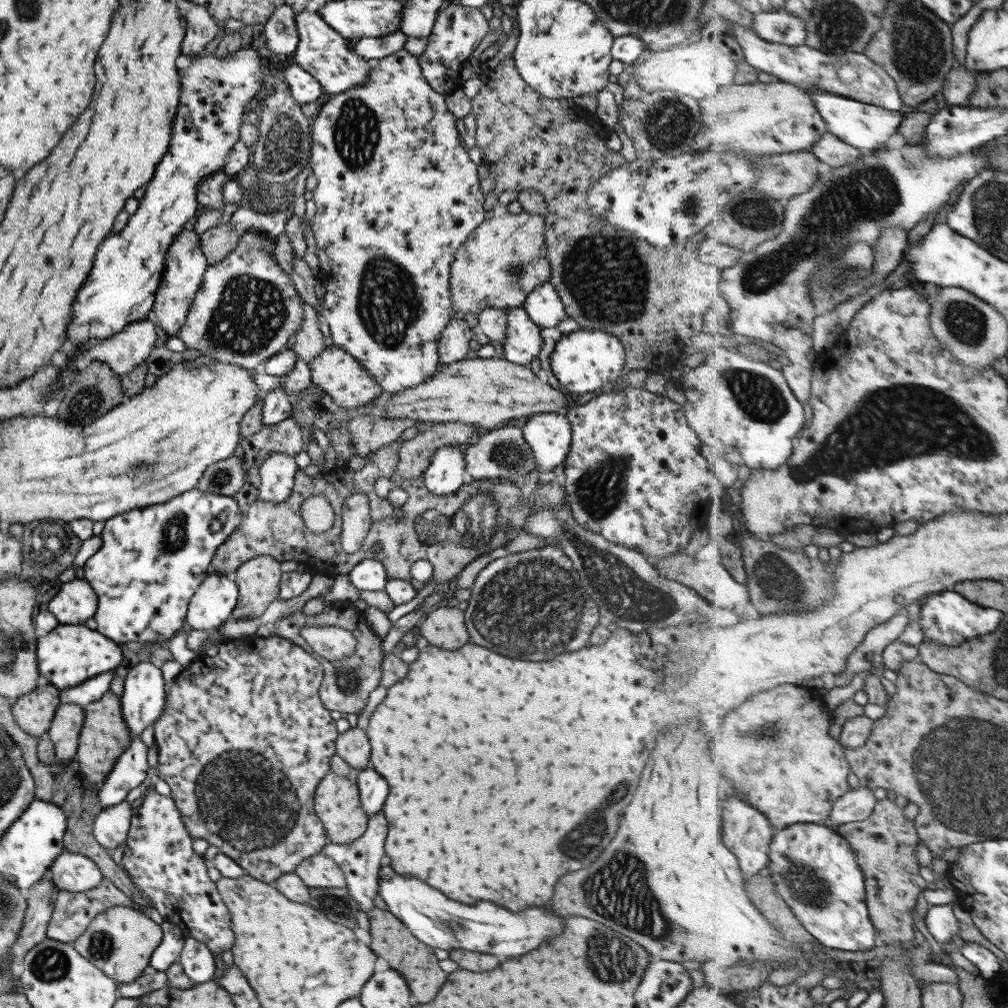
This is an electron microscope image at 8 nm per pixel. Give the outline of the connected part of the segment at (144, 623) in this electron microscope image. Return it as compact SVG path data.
M195 488L176 495L174 498L168 500L168 502L129 510L128 512L117 514L112 518L106 519L104 522L104 529L99 534L103 539L102 546L83 566L84 579L88 581L88 584L94 589L94 592L98 597L97 611L93 616L94 620L97 622L97 631L101 632L104 636L111 638L114 642L123 645L123 647L126 642L146 643L153 642L153 640L162 640L162 642L171 640L178 631L185 628L185 616L187 615L188 605L192 595L196 592L200 583L206 578L206 575L211 570L210 566L216 550L218 550L218 547L223 542L226 542L226 539L235 532L236 527L242 520L243 513L244 511L240 508L239 502L233 496L214 494Z

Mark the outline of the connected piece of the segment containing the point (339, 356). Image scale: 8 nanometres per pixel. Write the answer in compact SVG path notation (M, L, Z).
M338 346L322 350L309 362L311 382L319 386L342 410L361 410L381 395L376 379L350 354Z

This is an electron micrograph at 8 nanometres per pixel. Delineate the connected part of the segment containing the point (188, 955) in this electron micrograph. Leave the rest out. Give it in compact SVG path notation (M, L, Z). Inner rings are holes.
M187 937L183 945L184 948L178 961L185 975L195 983L213 980L216 960L210 949L203 942L192 937Z

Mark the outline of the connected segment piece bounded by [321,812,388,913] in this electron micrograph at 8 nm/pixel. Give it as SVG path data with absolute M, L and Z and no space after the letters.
M378 812L376 816L368 819L367 829L364 834L355 840L352 844L334 844L326 843L321 850L323 855L329 856L332 860L336 861L336 864L340 866L342 872L344 872L345 881L347 882L347 888L359 904L359 907L364 912L372 910L374 906L374 898L376 896L376 890L378 890L379 884L379 871L380 860L384 856L384 840L386 840L386 832L388 832L388 826L386 826L386 818L382 812Z

